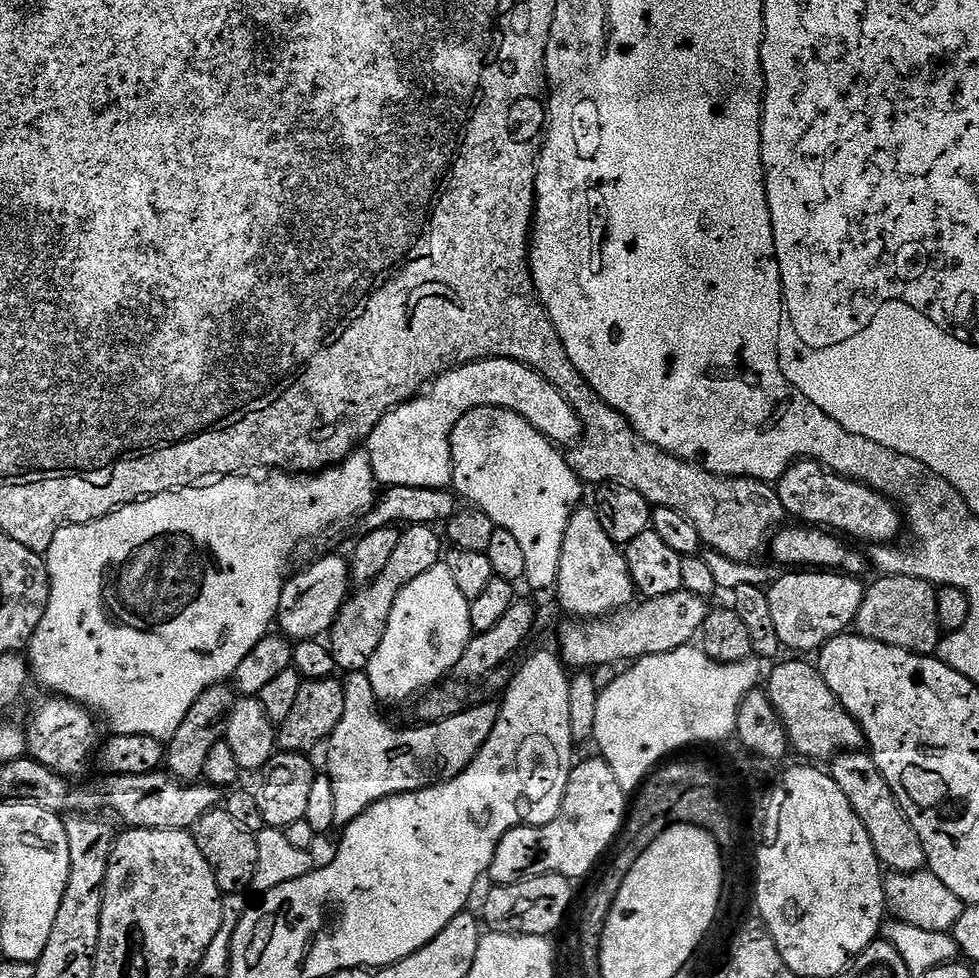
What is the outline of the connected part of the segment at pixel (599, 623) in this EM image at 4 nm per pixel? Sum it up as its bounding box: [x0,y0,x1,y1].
[558,590,710,670]

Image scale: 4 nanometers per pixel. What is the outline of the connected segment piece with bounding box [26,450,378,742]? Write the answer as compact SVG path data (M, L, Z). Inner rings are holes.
M367 451L351 452L341 464L334 464L315 474L289 474L277 471L268 474L265 480L251 480L248 474L233 474L213 479L203 486L178 488L175 492L163 492L149 496L134 504L126 504L115 512L108 513L100 520L92 520L83 526L69 526L60 529L50 549L50 602L38 630L32 632L28 642L26 659L31 675L49 693L63 696L65 700L74 700L85 705L89 712L97 717L108 719L115 735L149 735L150 738L168 742L182 726L186 714L196 700L208 688L223 685L235 677L242 658L262 642L264 636L273 631L277 623L276 611L280 608L280 592L289 575L288 563L303 540L312 540L323 532L328 532L347 512L363 513L373 507L378 496L376 475L370 466Z

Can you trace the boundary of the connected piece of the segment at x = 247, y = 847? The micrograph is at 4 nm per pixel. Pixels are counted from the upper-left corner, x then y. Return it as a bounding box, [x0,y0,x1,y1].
[190,806,262,893]

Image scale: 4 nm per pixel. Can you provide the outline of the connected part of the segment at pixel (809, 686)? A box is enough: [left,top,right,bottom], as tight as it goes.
[766,658,865,762]

